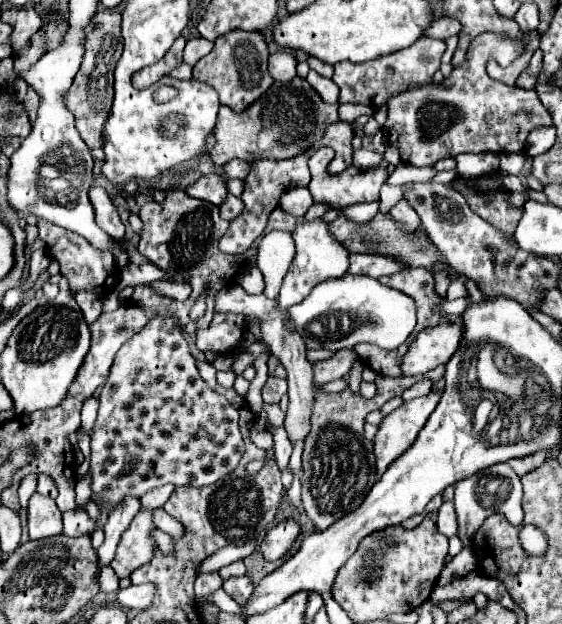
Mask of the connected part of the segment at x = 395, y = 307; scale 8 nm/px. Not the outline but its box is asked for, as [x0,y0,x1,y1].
[288,273,416,351]

